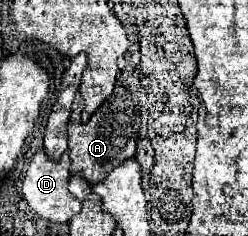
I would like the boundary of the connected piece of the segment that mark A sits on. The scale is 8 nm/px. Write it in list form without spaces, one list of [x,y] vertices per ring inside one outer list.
[[[116,85],[114,93],[94,111],[94,115],[82,123],[80,113],[84,101],[78,92],[72,104],[72,117],[68,125],[68,153],[70,153],[70,173],[82,173],[90,185],[100,183],[116,165],[136,155],[136,142],[140,129],[138,97],[134,97],[126,87]]]

